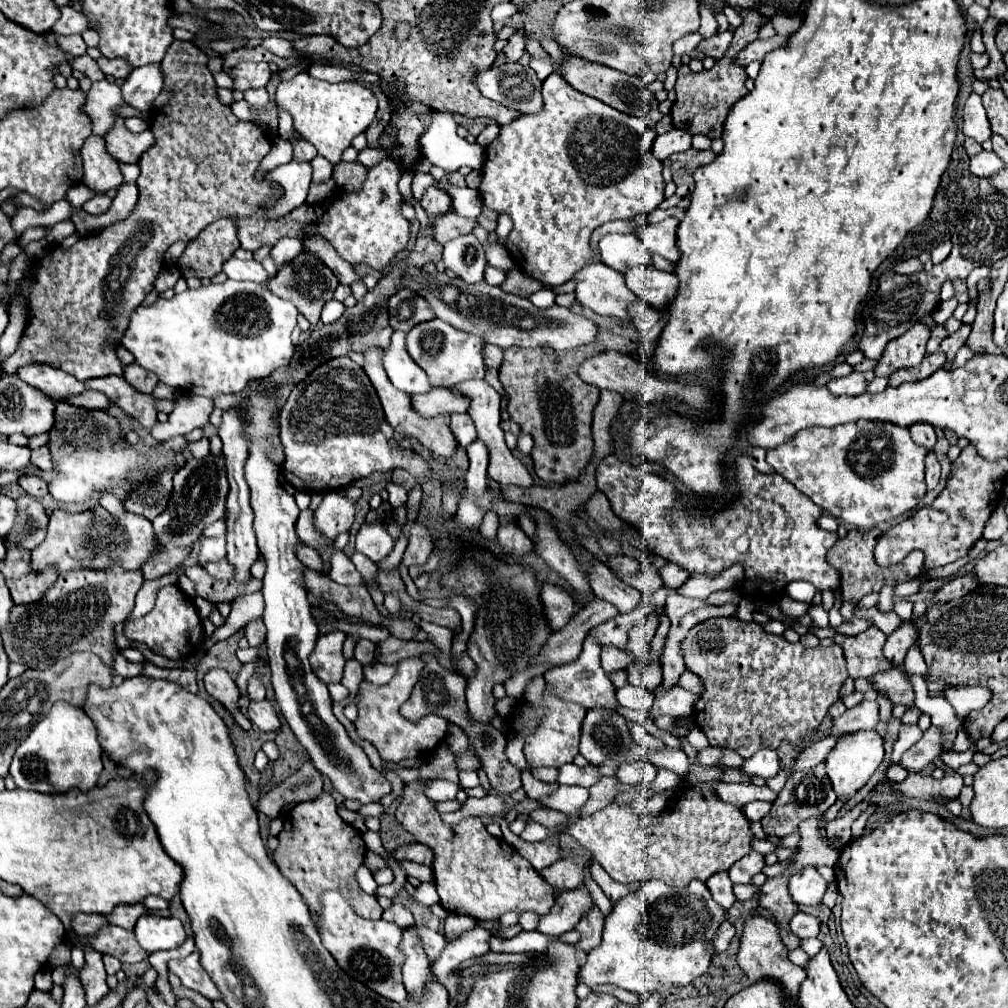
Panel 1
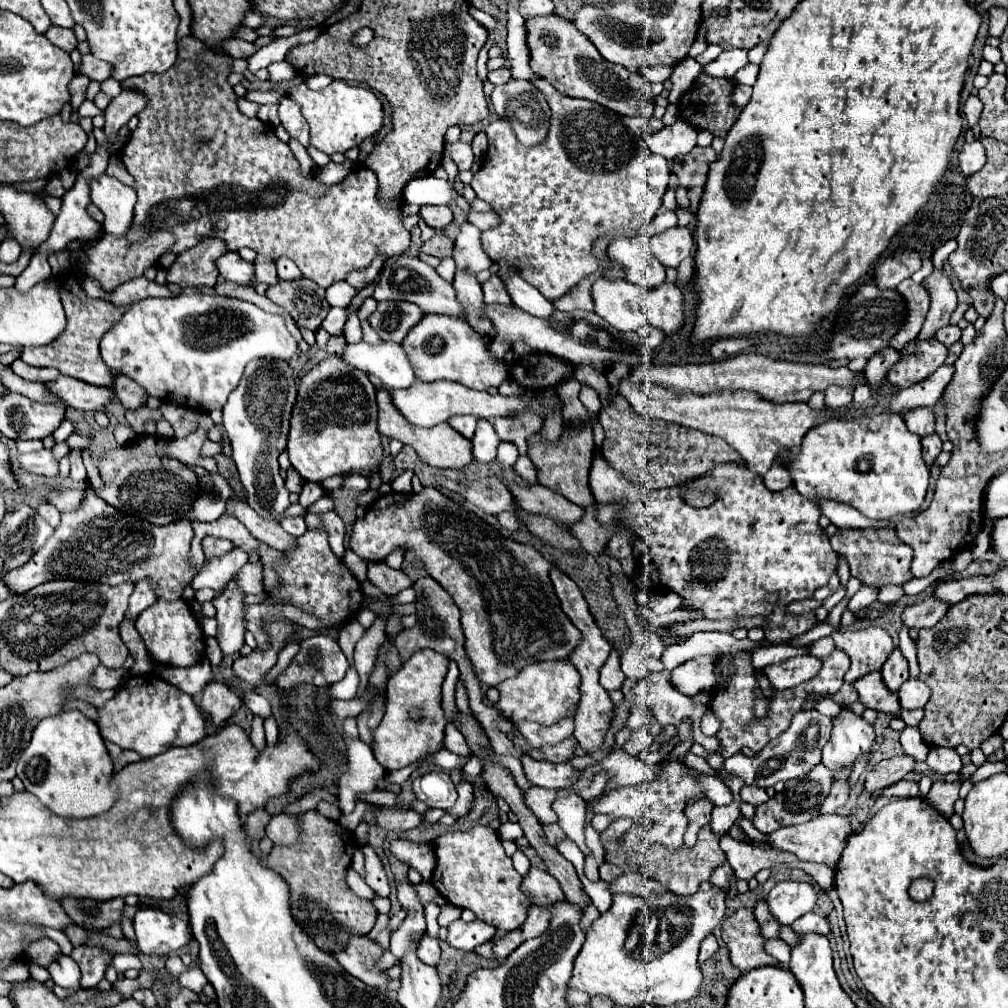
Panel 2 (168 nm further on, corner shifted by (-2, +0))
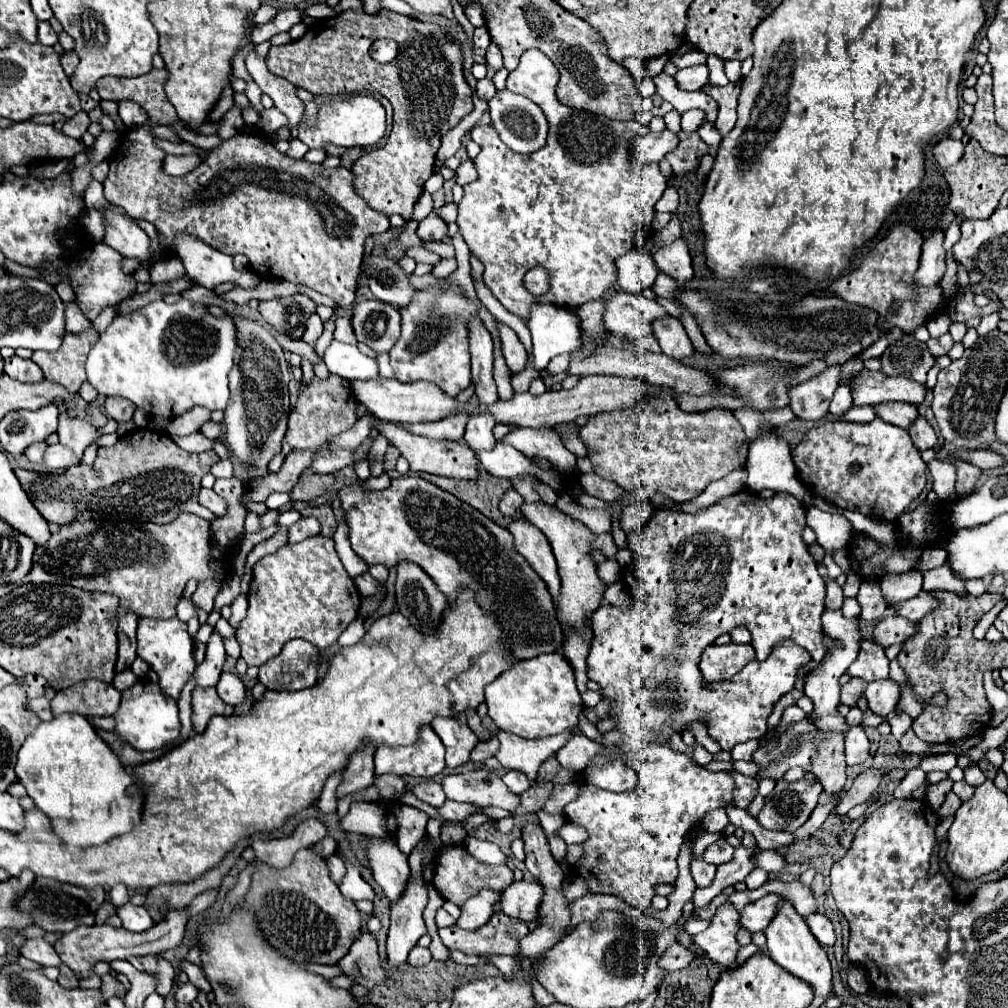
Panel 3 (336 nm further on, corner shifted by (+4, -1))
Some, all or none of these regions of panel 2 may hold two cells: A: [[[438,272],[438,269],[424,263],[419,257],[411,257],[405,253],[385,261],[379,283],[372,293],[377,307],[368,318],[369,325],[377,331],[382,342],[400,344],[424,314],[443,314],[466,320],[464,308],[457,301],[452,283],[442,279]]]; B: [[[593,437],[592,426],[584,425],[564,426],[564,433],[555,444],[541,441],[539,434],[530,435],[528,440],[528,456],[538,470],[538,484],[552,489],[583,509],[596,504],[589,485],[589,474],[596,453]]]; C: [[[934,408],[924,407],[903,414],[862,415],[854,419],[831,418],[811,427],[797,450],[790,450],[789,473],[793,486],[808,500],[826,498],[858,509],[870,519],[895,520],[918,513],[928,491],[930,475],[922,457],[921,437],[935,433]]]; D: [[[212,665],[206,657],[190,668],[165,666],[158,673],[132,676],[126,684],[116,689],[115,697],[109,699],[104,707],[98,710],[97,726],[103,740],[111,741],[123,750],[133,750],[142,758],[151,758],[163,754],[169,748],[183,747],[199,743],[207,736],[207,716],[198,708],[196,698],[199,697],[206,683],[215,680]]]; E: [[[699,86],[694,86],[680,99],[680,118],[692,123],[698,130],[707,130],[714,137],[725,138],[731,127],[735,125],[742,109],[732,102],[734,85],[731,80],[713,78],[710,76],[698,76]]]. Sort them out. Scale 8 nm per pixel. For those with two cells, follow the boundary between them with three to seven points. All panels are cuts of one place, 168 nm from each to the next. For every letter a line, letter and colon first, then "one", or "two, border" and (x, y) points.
A: two, border (377, 302), (383, 300), (406, 300), (415, 304), (424, 313)
B: one
C: two, border (902, 414), (902, 420), (906, 428), (920, 438)
D: two, border (158, 672), (164, 680), (195, 698)
E: one

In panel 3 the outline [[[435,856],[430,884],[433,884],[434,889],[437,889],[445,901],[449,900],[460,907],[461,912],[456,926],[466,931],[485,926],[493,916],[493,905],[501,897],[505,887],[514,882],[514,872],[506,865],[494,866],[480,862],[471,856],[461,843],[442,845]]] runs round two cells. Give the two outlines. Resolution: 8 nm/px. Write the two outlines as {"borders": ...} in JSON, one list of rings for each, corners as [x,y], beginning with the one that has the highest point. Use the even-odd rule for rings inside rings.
{"borders":[[[[461,843],[442,845],[435,856],[436,860],[432,863],[430,884],[433,884],[434,889],[437,889],[445,901],[449,900],[459,907],[463,906],[473,895],[479,894],[482,889],[491,890],[498,897],[501,897],[505,887],[514,882],[514,872],[510,870],[509,866],[494,866],[480,862],[471,856]]],[[[482,889],[479,894],[470,897],[463,906],[460,906],[460,915],[457,919],[458,928],[466,931],[477,930],[480,926],[485,926],[493,916],[498,895],[491,890]]]]}

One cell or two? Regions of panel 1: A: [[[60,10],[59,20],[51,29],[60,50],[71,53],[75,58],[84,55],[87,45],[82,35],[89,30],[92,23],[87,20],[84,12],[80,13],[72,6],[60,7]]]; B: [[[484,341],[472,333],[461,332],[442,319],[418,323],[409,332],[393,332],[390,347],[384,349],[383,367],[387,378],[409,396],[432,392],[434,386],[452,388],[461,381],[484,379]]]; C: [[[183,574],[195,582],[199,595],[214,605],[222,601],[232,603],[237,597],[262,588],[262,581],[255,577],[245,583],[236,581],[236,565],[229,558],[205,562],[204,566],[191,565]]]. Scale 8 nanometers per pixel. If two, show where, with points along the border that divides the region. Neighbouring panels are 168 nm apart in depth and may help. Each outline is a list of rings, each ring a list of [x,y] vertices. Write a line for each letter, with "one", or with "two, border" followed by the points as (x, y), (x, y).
A: two, border (55, 34), (68, 35), (81, 35)
B: two, border (406, 333), (406, 351), (423, 369), (433, 386)
C: two, border (204, 566), (204, 570), (214, 579), (235, 580)

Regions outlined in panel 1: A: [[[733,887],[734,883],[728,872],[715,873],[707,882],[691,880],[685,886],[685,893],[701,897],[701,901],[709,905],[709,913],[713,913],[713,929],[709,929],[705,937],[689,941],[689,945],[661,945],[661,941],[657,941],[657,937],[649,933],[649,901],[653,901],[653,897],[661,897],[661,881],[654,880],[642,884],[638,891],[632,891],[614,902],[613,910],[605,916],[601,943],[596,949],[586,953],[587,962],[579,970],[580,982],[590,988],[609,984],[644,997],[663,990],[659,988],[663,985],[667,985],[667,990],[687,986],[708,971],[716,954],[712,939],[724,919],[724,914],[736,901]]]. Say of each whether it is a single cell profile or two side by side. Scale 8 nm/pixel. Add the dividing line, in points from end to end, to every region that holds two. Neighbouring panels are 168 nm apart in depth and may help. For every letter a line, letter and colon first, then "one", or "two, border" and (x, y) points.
A: two, border (706, 882), (705, 884), (712, 898), (726, 910)

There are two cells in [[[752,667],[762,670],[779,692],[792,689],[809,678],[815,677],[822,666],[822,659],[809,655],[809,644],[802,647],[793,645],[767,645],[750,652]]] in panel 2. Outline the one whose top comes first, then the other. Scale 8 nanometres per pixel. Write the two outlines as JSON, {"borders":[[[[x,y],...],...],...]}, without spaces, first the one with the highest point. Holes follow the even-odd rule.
{"borders":[[[[787,644],[767,645],[766,647],[753,649],[750,652],[750,661],[752,667],[758,671],[767,667],[767,665],[781,663],[781,661],[785,661],[786,659],[807,654],[809,654],[809,644],[802,647],[793,647],[793,645]]],[[[813,655],[793,657],[772,665],[767,665],[762,672],[771,682],[772,688],[779,692],[792,689],[809,678],[815,677],[822,666],[822,659]]]]}

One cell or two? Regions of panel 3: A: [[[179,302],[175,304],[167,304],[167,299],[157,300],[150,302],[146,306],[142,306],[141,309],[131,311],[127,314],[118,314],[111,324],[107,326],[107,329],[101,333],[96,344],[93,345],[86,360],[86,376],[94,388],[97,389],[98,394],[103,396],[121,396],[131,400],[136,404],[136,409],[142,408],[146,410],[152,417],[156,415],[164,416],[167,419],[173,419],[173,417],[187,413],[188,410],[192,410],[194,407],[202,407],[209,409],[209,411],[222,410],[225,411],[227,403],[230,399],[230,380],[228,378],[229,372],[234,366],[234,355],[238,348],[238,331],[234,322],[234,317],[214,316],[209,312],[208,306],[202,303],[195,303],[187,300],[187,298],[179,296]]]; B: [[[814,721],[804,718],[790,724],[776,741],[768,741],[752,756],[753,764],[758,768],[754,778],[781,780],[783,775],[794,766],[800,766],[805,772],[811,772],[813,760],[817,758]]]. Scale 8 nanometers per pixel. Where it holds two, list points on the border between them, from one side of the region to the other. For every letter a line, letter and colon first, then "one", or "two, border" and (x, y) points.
A: one
B: one

